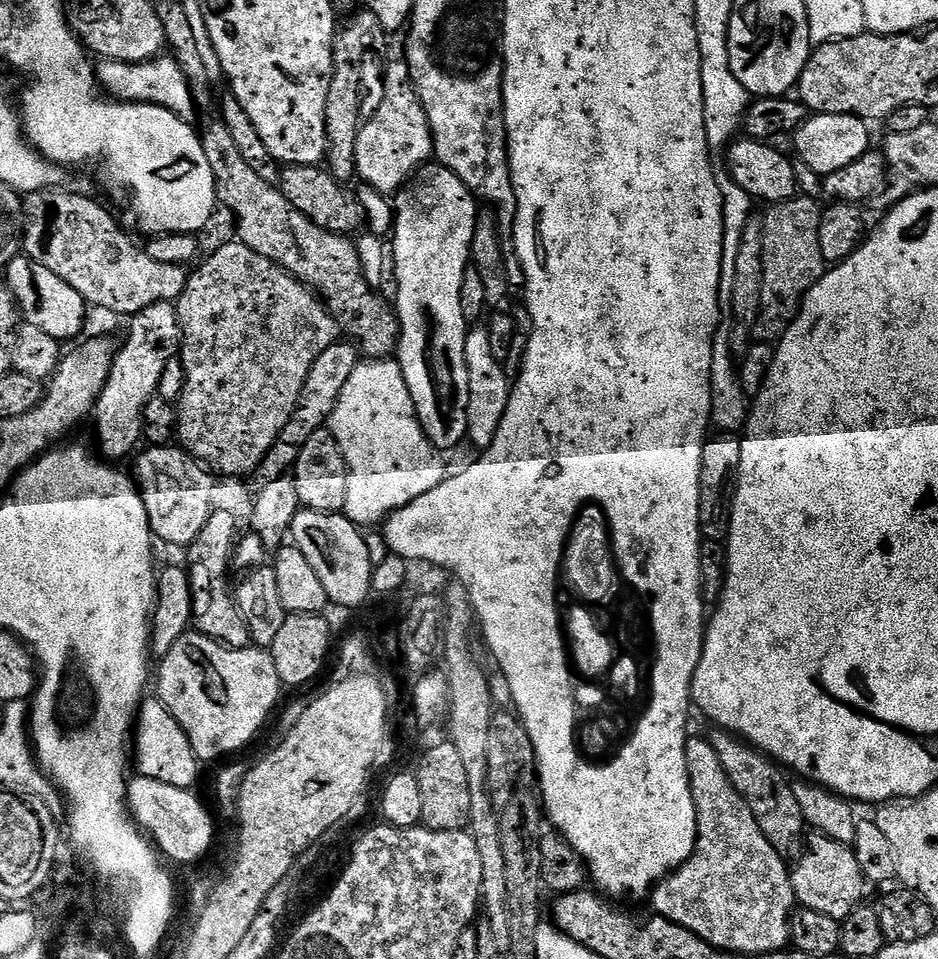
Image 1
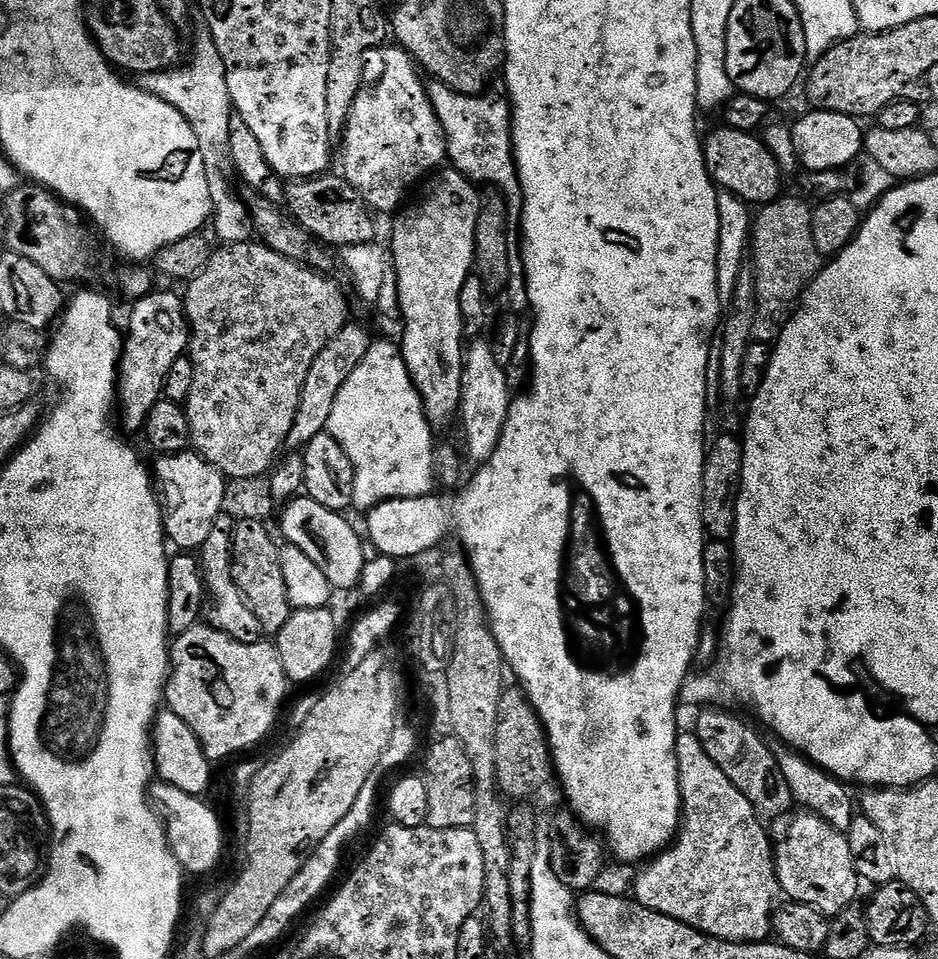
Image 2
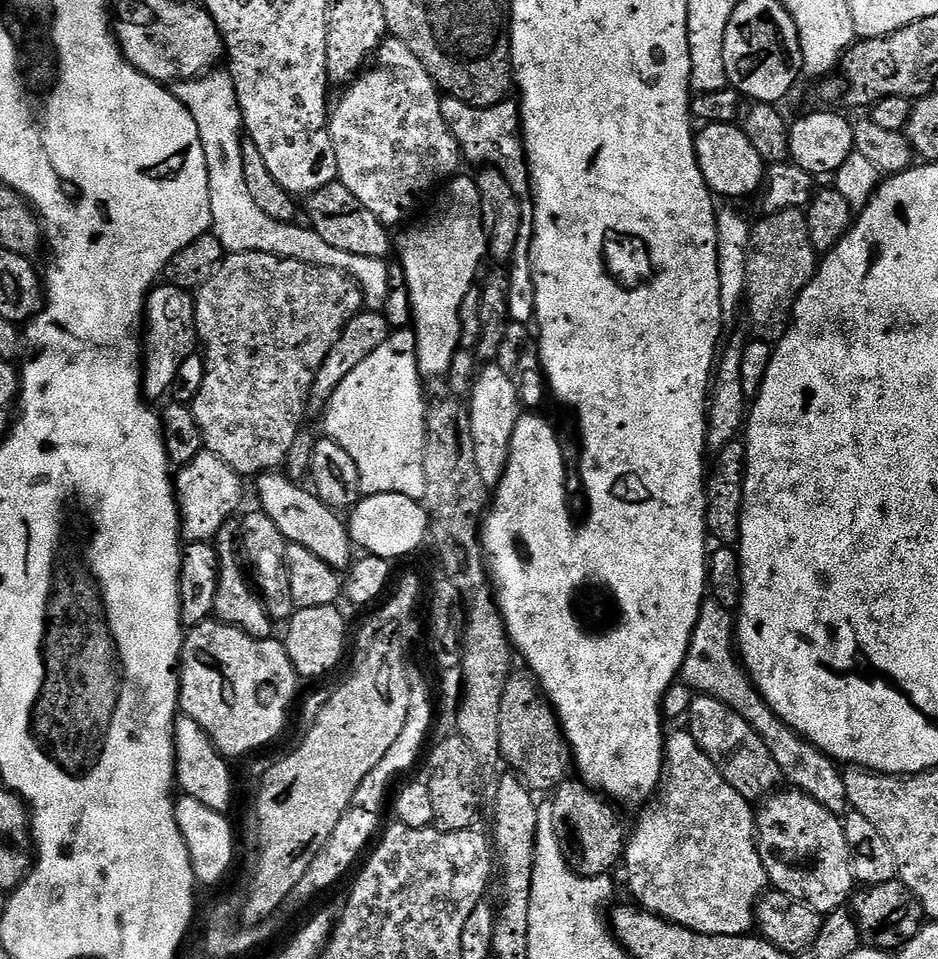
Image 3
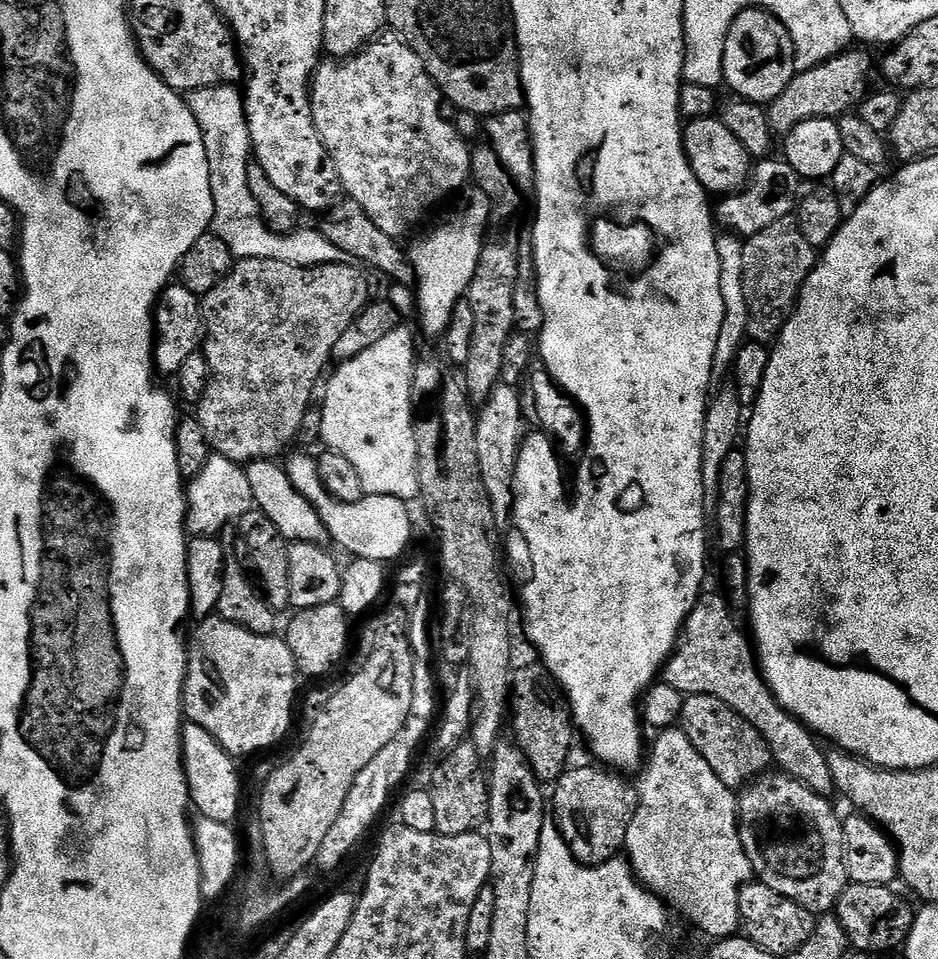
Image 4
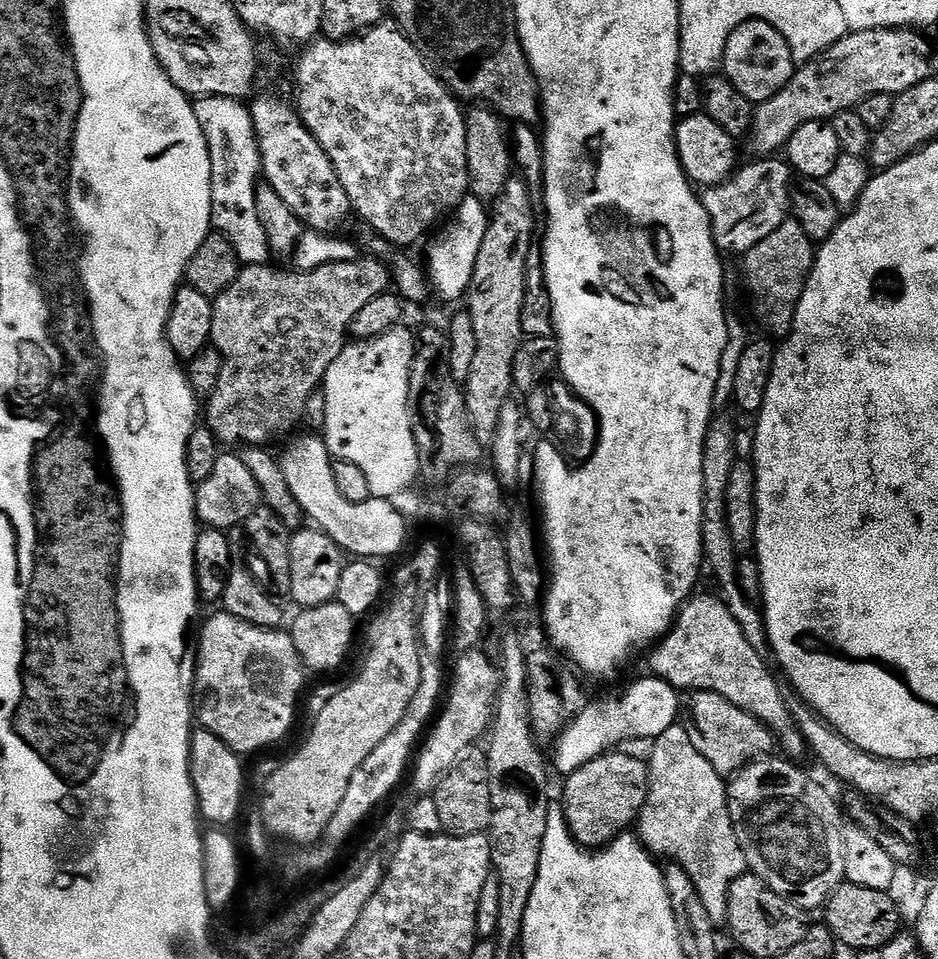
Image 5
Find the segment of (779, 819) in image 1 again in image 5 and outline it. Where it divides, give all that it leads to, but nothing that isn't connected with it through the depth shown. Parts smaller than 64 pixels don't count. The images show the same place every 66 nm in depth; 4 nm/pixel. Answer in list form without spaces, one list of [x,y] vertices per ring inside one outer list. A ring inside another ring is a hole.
[[[689,692],[681,699],[679,723],[683,724],[686,734],[690,734],[690,742],[694,750],[718,770],[718,774],[731,778],[736,773],[758,760],[769,755],[774,748],[774,733],[758,718],[746,714],[746,710],[738,710],[734,702],[726,702],[722,694],[713,692]]]

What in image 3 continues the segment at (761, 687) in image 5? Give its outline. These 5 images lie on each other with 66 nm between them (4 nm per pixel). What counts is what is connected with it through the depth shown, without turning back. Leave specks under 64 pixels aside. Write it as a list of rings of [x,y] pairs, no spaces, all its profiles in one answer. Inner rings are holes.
[[[705,599],[704,604],[700,607],[698,626],[694,626],[694,634],[690,638],[690,646],[684,659],[683,683],[691,687],[693,693],[718,698],[722,702],[726,702],[726,706],[730,706],[730,710],[742,714],[742,718],[746,718],[746,722],[750,722],[750,726],[754,726],[754,730],[762,738],[762,742],[766,742],[766,750],[770,750],[770,754],[774,754],[774,762],[778,762],[781,777],[787,783],[789,780],[792,783],[789,785],[793,789],[814,798],[814,802],[818,802],[818,806],[826,806],[826,810],[830,810],[830,814],[843,817],[849,811],[849,807],[846,798],[846,782],[844,781],[844,772],[841,765],[833,760],[831,756],[827,756],[822,750],[815,748],[804,736],[799,736],[793,728],[786,726],[786,722],[782,722],[782,718],[778,718],[778,714],[774,714],[772,707],[764,701],[763,696],[756,689],[752,677],[748,675],[738,655],[738,641],[735,635],[736,620],[730,609],[722,606],[714,599]]]

